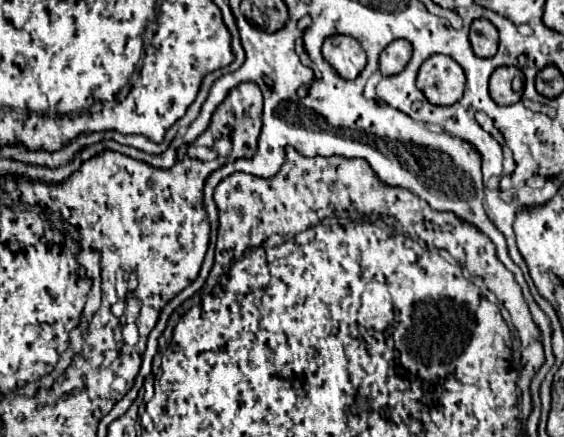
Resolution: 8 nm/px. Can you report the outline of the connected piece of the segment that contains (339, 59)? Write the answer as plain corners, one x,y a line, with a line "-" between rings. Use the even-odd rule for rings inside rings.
348,35
328,37
322,45
322,55
342,79
356,79
366,67
366,53
362,45

